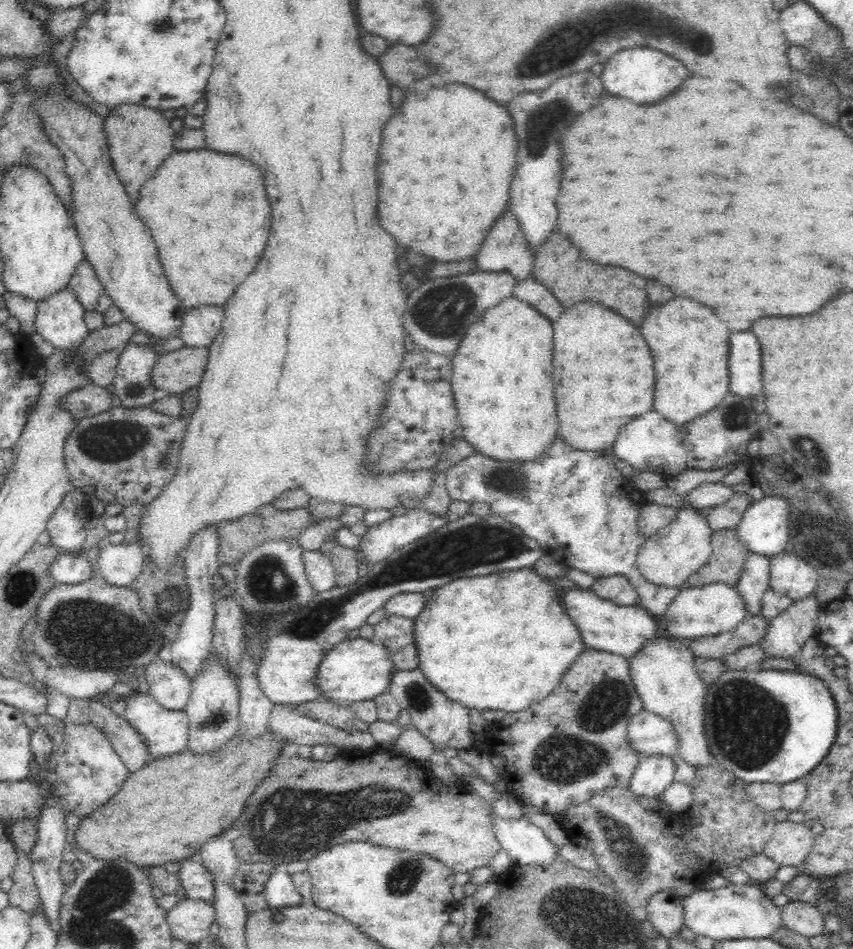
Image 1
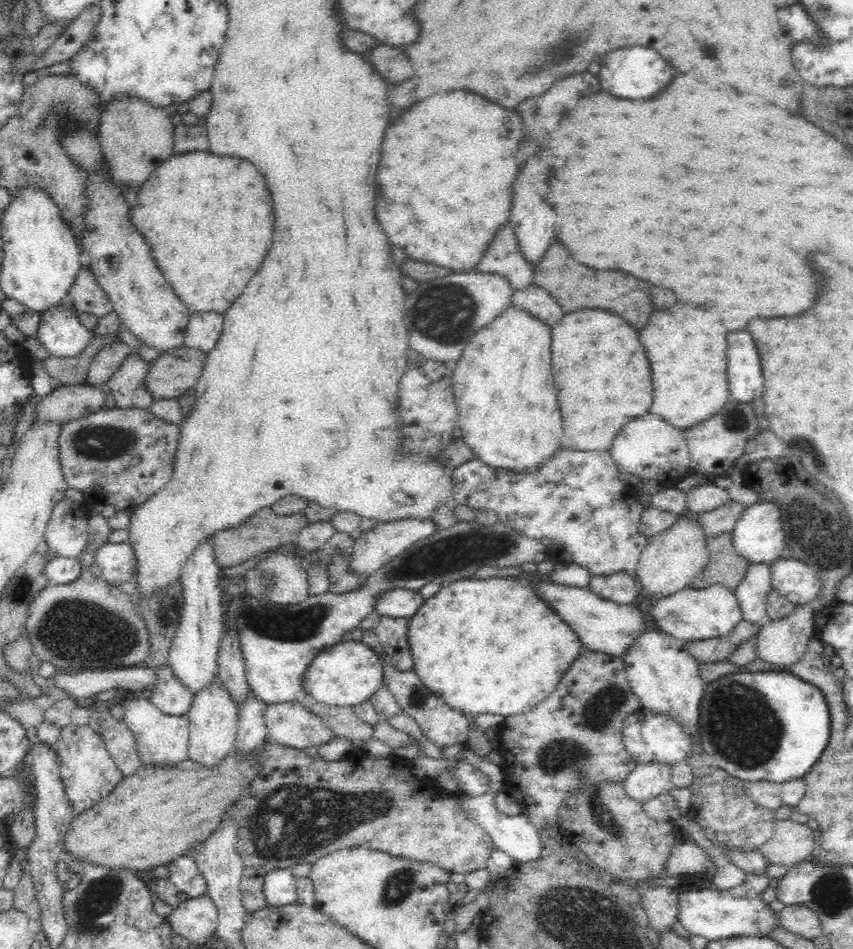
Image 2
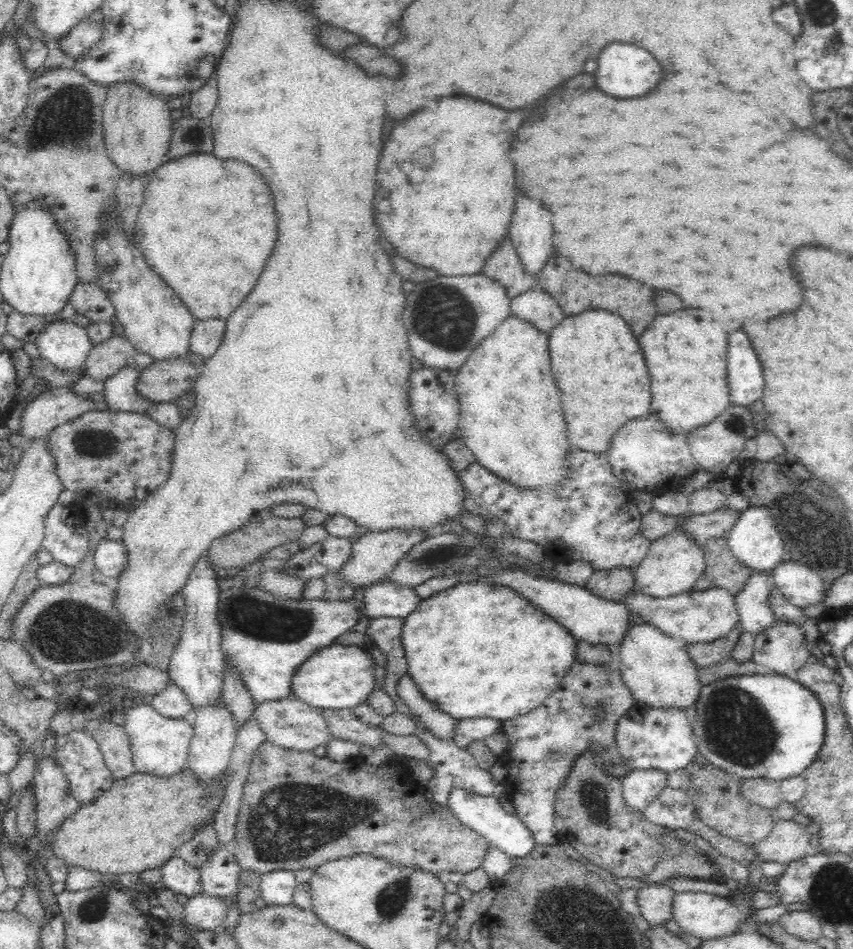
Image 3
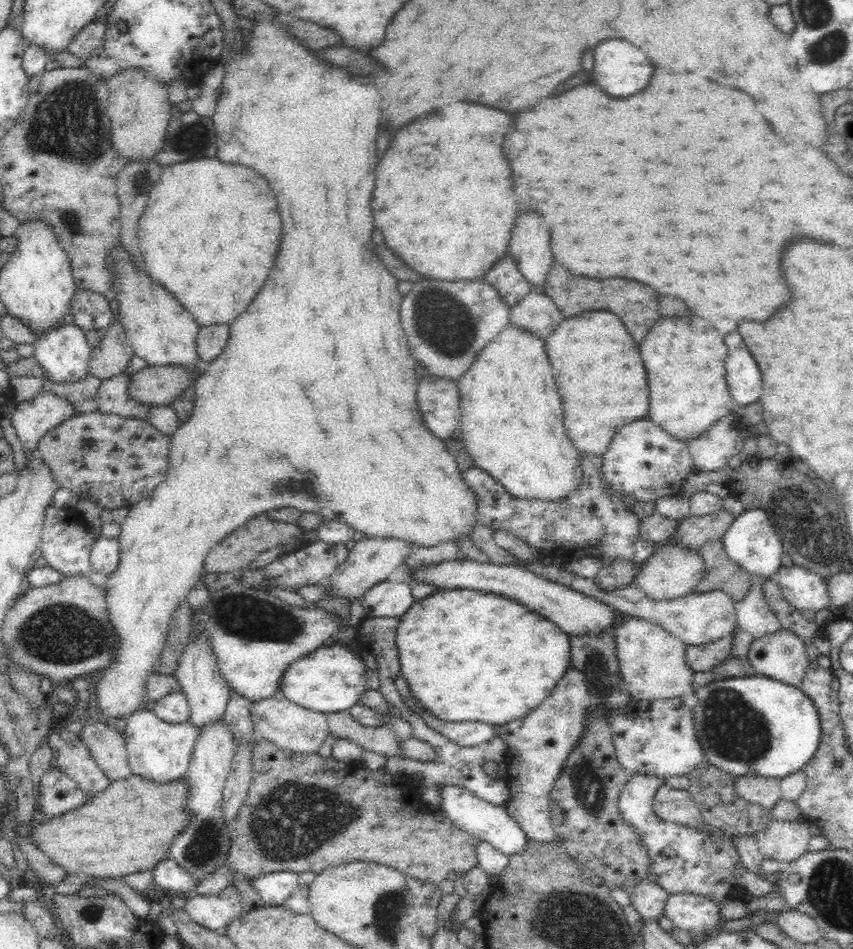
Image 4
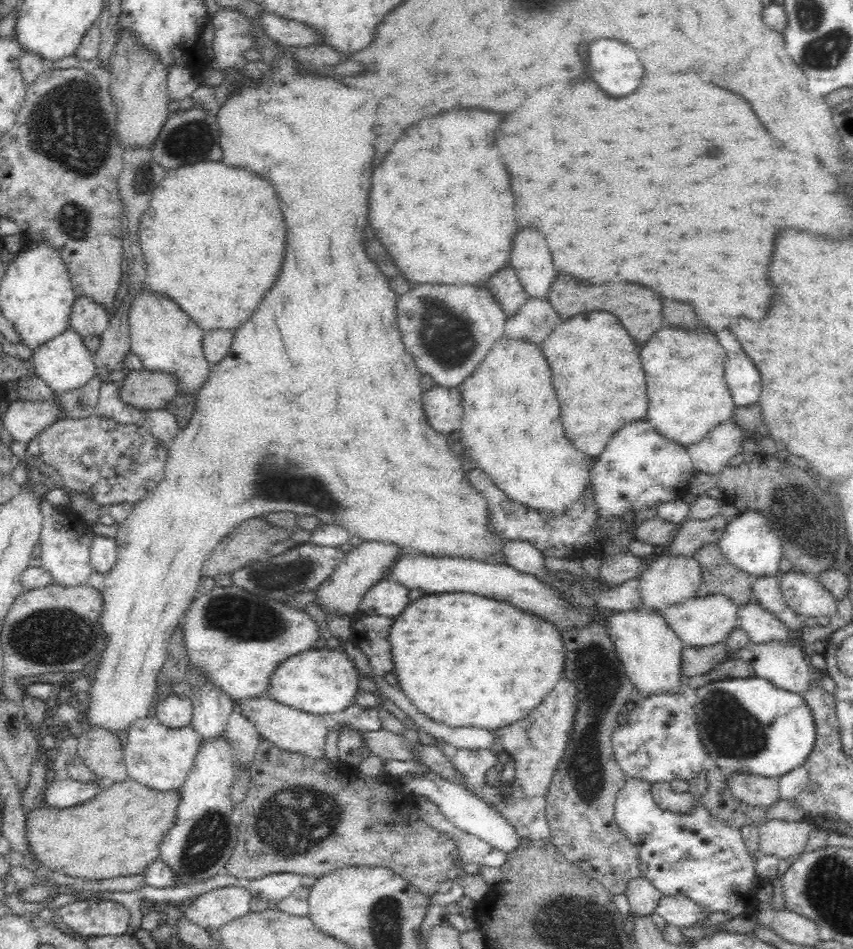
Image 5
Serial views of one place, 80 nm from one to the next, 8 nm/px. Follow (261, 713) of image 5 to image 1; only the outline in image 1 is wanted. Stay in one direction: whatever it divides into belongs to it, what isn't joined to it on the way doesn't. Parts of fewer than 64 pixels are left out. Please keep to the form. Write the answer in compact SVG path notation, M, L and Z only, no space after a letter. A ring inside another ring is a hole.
M274 703L274 708L270 710L267 724L268 732L278 734L284 742L293 742L294 744L304 744L306 746L316 746L318 744L337 746L338 748L368 750L378 744L369 732L345 732L340 728L334 728L329 724L320 722L315 718L300 714L299 709L294 704Z

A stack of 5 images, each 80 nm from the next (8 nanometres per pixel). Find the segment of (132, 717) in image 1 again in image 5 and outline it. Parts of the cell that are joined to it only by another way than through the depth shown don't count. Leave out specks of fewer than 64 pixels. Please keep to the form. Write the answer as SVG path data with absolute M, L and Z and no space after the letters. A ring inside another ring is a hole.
M154 716L138 719L130 725L128 741L123 748L128 778L154 791L178 791L192 770L200 745L200 736L191 724L180 730L169 730Z

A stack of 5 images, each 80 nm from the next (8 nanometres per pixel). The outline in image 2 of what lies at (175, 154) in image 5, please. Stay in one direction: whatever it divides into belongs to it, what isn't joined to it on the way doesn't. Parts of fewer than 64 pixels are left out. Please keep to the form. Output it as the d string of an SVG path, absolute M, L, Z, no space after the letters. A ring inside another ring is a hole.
M204 120L193 124L180 122L173 129L173 154L209 150L209 134Z

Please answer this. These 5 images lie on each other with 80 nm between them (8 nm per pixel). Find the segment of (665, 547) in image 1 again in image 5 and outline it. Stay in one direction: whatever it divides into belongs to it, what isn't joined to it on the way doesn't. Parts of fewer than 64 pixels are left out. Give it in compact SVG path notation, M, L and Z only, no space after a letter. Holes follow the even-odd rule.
M656 554L647 560L636 581L643 606L662 612L668 607L696 598L702 583L702 569L692 556Z

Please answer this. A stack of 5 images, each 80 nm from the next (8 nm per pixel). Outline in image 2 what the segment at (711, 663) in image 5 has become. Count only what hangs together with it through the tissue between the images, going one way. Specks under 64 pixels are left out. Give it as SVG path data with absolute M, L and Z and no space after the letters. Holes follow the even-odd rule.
M740 621L728 634L701 641L688 641L685 650L702 663L718 663L726 660L746 638L754 638L760 630L760 625Z

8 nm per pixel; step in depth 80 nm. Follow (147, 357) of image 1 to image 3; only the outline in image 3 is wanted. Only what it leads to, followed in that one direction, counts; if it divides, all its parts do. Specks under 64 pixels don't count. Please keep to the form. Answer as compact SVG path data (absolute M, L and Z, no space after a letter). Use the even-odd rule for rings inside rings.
M133 365L124 367L114 376L107 378L104 389L99 394L101 408L116 412L146 413L151 402L134 389L138 376L140 371Z

